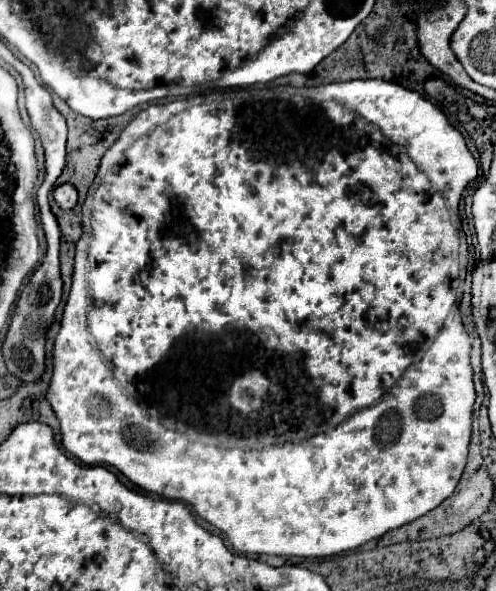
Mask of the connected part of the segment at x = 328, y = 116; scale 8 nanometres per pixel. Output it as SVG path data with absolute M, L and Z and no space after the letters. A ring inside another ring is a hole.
M291 74L279 76L267 84L253 84L246 87L247 90L151 104L121 132L115 142L117 146L107 150L101 172L97 172L82 206L83 236L77 242L73 286L55 340L53 378L47 400L61 420L63 446L83 464L115 466L135 486L167 500L191 504L203 520L227 534L239 554L315 558L353 550L369 540L381 538L393 528L413 522L449 498L461 478L471 440L475 388L469 364L471 340L463 326L456 297L461 277L467 273L469 257L469 246L461 229L459 202L465 186L477 176L479 166L467 150L465 138L449 124L447 116L429 100L401 84L387 80L351 80L295 89L285 84L287 76ZM223 124L225 136L229 134L227 126L239 126L239 138L223 138ZM233 144L239 144L237 152L233 152ZM251 370L267 374L269 392L263 392L263 402L259 402L255 410L241 412L229 402L231 384L237 376ZM169 422L185 422L205 436L199 432L179 432L171 428Z

